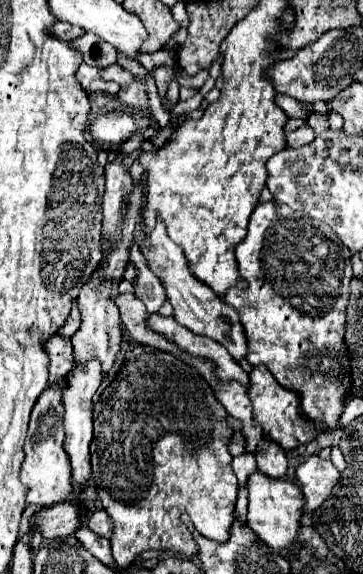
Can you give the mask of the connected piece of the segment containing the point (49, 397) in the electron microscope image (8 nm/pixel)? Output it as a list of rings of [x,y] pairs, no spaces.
[[[58,380],[48,386],[32,408],[28,438],[24,444],[24,460],[20,466],[20,480],[28,488],[26,502],[36,506],[54,506],[64,500],[74,500],[70,494],[70,460],[62,448],[64,442],[64,416],[62,416],[62,388],[66,380]]]

